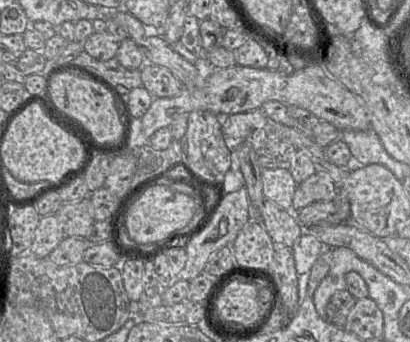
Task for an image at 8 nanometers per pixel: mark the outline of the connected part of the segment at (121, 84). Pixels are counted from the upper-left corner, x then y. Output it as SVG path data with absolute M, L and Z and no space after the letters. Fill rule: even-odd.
M84 50L72 62L114 85L119 94L142 86L140 70L125 68L115 57L100 60L90 56Z

